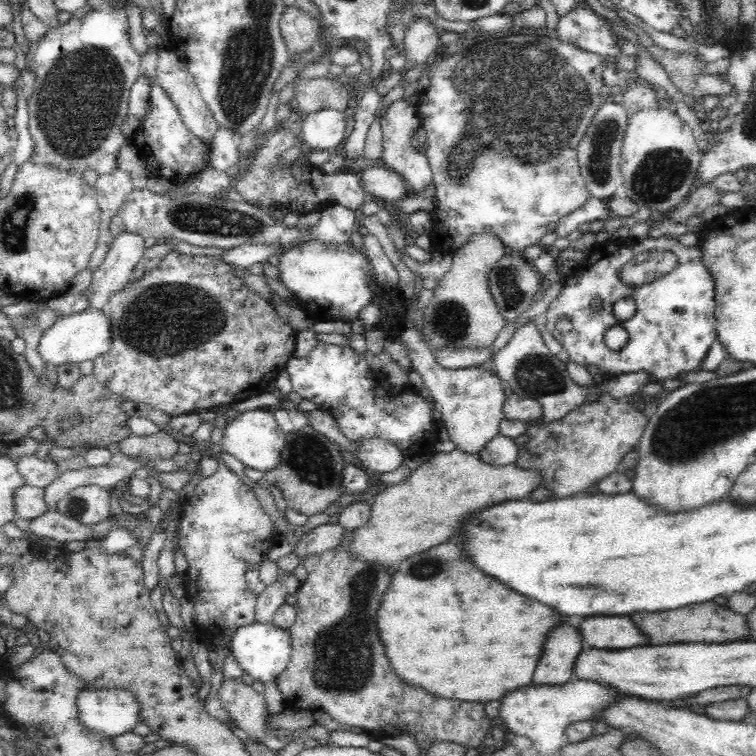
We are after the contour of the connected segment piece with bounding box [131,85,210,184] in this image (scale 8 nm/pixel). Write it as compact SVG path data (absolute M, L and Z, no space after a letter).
M159 85L151 88L148 104L150 110L131 138L139 155L146 161L146 168L151 175L166 178L174 184L184 183L193 176L196 177L209 166L208 145L204 145L186 129L178 115L178 109Z

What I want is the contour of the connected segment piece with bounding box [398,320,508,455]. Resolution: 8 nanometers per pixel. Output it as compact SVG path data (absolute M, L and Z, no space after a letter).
M406 320L400 328L398 338L408 349L412 368L421 374L423 383L430 389L431 398L438 404L442 413L441 424L456 450L472 455L482 452L486 444L499 434L499 424L503 419L502 402L508 391L506 386L499 377L488 370L482 371L482 368L444 369L434 361L430 346L410 320Z

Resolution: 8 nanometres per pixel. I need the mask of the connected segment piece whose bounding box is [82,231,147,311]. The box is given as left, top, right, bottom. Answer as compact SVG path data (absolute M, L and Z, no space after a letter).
M126 231L112 238L110 243L100 266L92 273L90 284L82 292L88 299L86 308L105 310L110 297L130 283L133 268L147 249L141 236Z

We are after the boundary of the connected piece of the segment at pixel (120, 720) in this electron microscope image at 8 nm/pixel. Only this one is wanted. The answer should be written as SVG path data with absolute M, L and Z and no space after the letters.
M84 688L76 694L76 708L79 712L79 720L84 727L88 727L92 733L102 735L104 737L114 737L130 731L132 726L136 726L140 717L140 704L135 694L124 689L100 689L92 690Z

